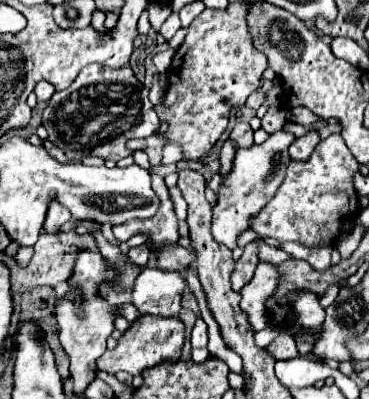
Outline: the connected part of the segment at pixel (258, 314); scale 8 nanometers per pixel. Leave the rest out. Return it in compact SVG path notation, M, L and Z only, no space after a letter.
M259 262L251 282L245 288L241 288L243 298L239 306L249 316L249 322L256 332L271 326L265 302L273 296L279 282L281 282L281 272L277 270L277 266L271 262Z

